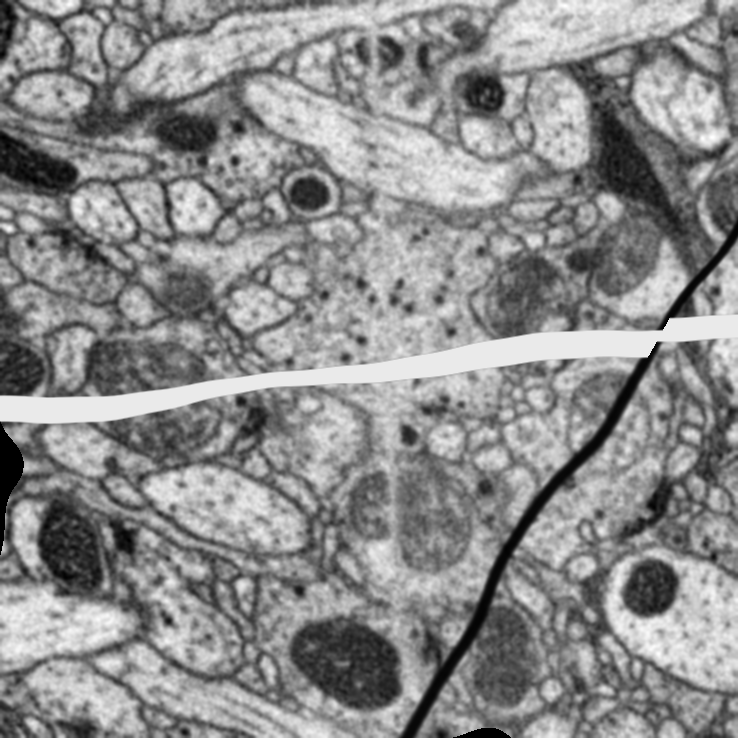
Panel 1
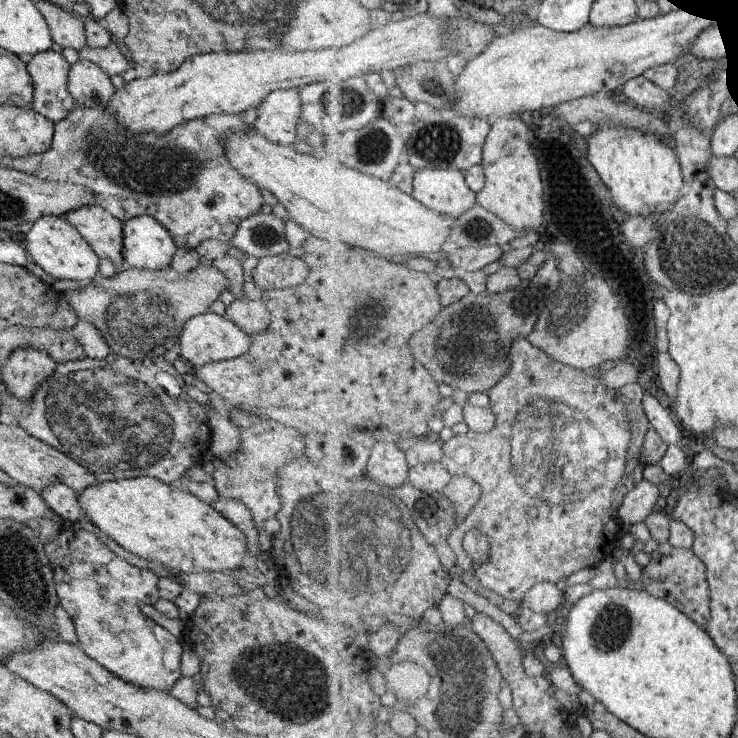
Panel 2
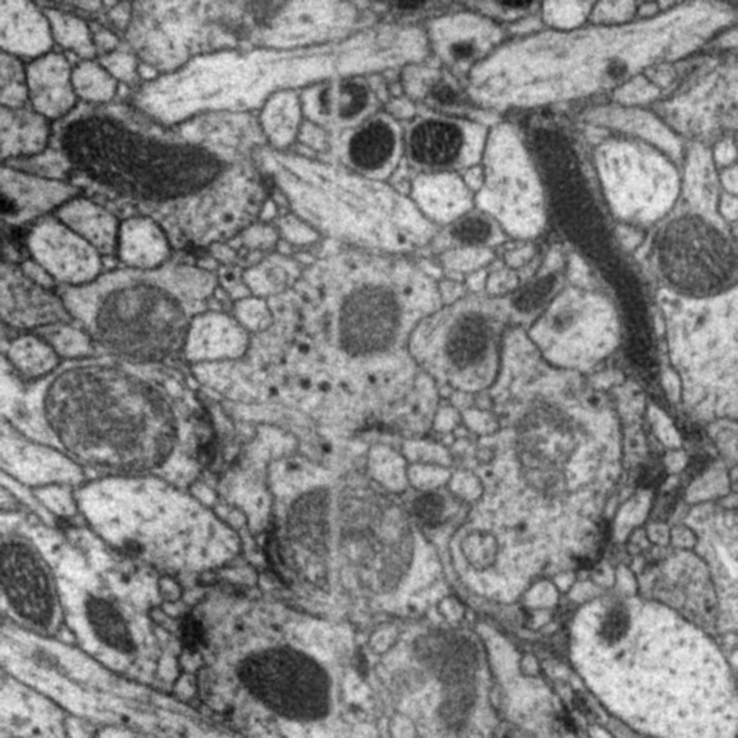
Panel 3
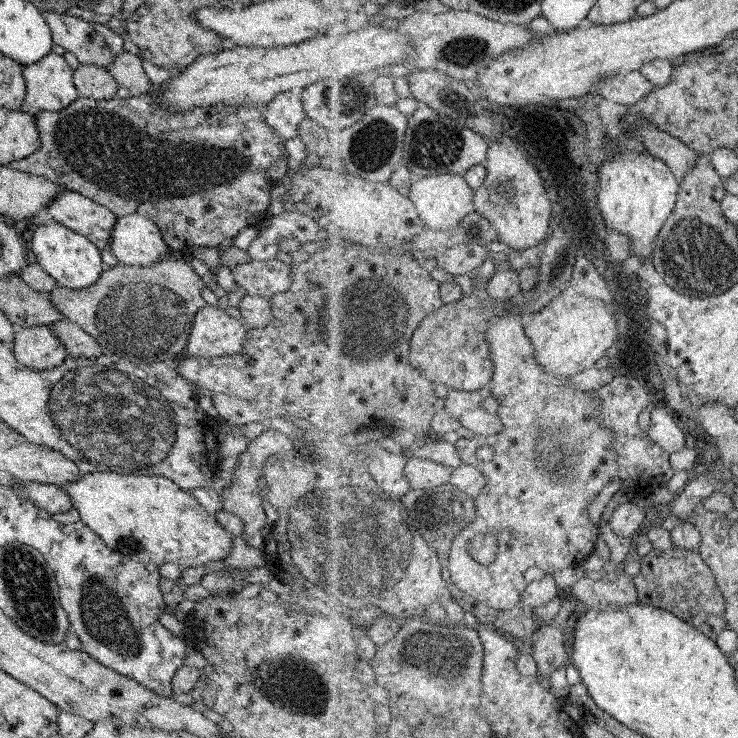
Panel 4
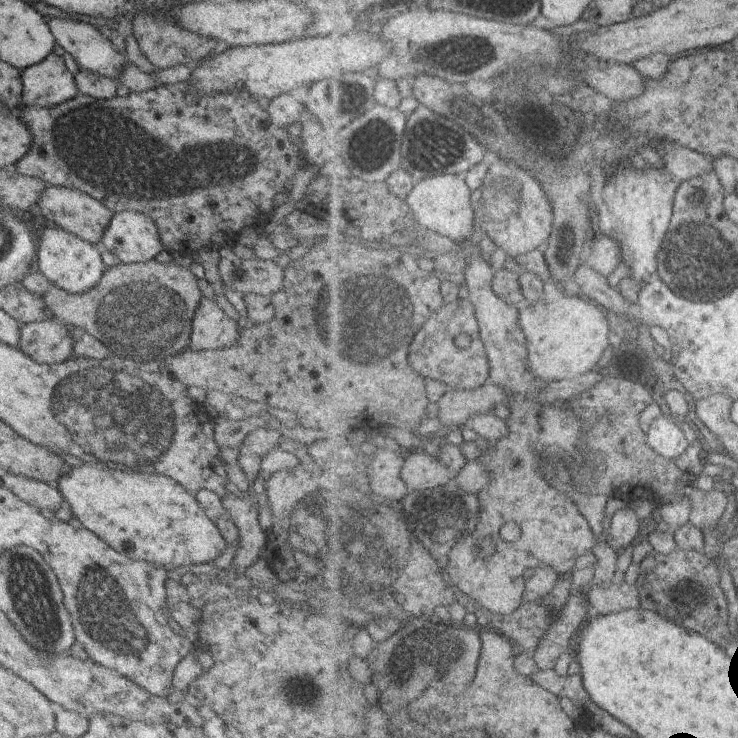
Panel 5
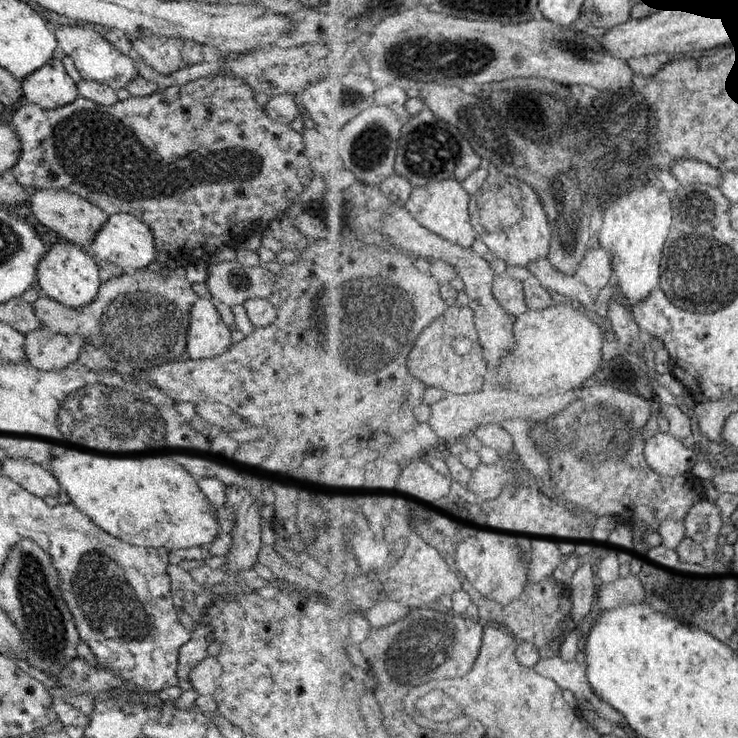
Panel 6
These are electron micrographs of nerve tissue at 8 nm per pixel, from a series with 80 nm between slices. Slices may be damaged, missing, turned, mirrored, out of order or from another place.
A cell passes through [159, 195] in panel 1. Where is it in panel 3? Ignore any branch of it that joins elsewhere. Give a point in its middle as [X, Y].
[98, 226]

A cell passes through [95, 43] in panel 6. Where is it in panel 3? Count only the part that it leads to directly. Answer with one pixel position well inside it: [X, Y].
[71, 33]

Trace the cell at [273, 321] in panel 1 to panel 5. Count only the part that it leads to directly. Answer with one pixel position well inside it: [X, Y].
[211, 330]

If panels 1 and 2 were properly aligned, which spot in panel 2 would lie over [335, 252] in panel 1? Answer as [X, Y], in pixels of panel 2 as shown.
[288, 292]

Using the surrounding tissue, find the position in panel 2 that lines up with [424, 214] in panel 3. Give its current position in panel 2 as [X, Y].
[424, 214]

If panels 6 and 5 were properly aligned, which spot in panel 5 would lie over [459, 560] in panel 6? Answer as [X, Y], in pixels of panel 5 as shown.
[457, 572]

